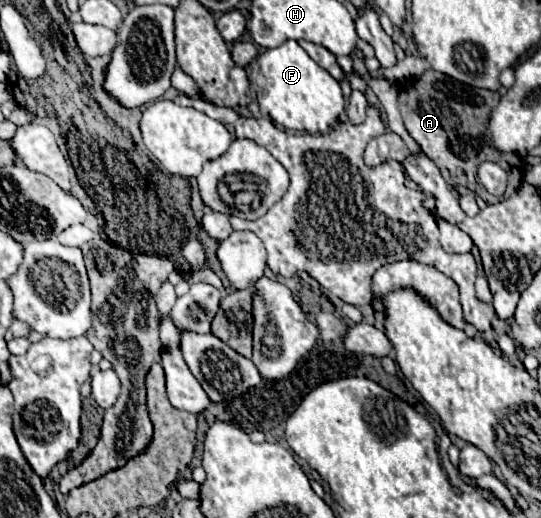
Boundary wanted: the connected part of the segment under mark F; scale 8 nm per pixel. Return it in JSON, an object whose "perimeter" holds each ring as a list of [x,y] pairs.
{"perimeter":[[[288,40],[278,48],[262,52],[250,64],[250,84],[256,90],[260,110],[268,112],[274,124],[298,132],[328,130],[344,112],[344,96],[340,84],[320,68],[296,40]]]}

